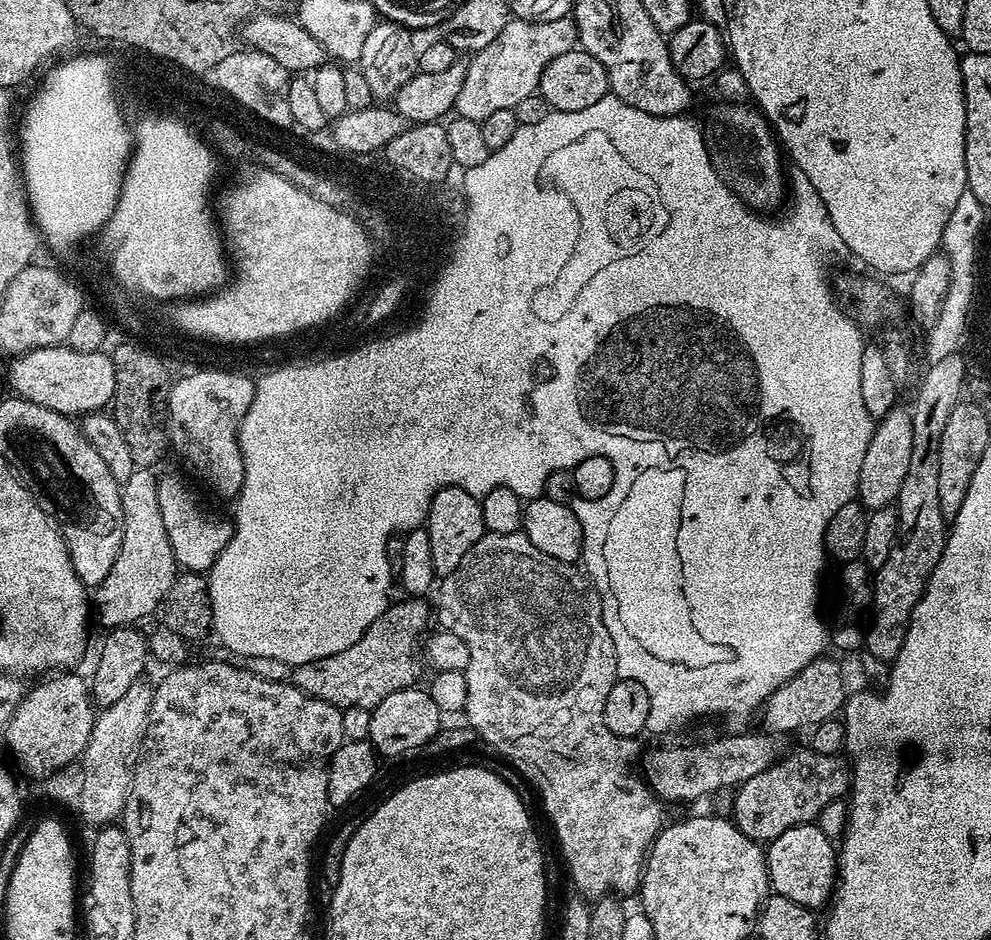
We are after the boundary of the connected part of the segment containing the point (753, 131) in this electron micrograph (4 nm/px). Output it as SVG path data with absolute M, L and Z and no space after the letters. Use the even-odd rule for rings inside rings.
M744 102L725 103L728 105L716 112L716 125L712 132L710 128L712 166L749 209L779 209L786 200L786 172L784 176L785 161L782 159L781 145L764 113L755 106L747 108L740 103Z

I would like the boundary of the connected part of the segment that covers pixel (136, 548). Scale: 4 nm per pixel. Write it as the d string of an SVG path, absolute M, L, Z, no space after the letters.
M137 466L134 474L121 487L120 501L122 502L122 514L124 515L124 533L122 534L122 546L118 550L118 558L114 558L114 566L110 566L110 574L97 588L94 589L94 612L100 615L100 620L105 624L105 629L136 626L144 620L152 611L163 605L170 586L176 581L178 565L170 538L166 534L166 522L162 522L162 510L158 507L158 479L157 473L151 467Z

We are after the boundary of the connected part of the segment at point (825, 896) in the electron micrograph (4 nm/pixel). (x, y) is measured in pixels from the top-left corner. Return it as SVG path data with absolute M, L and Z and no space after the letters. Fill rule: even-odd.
M813 822L810 824L795 824L786 834L778 834L767 845L766 859L768 862L768 883L771 891L777 896L790 898L790 902L798 902L798 906L819 910L831 901L838 887L838 852L834 842L822 834L819 826Z

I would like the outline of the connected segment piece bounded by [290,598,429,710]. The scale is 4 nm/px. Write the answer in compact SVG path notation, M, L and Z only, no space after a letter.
M403 599L397 604L396 601L389 603L388 609L366 630L366 634L346 650L293 667L290 672L291 683L307 696L330 702L341 710L371 710L378 706L378 702L382 702L382 698L390 698L390 694L400 688L413 687L420 676L422 637L429 631L428 608L423 599Z

